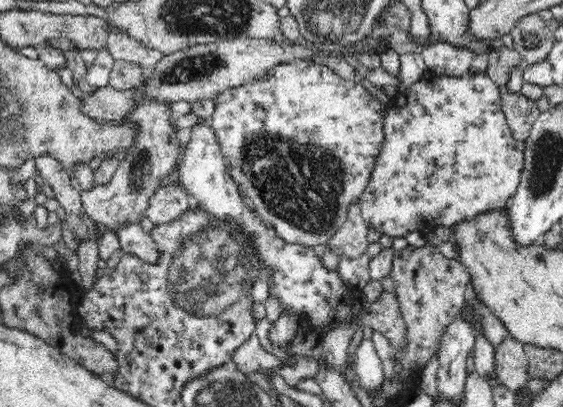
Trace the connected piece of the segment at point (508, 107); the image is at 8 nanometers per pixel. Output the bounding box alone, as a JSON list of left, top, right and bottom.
[502,90,541,141]

